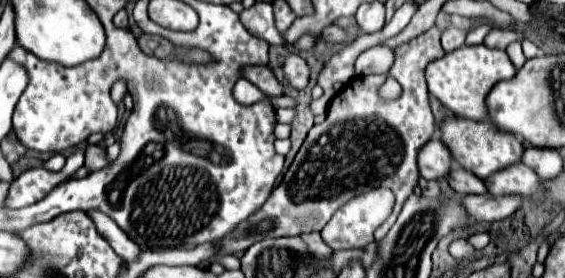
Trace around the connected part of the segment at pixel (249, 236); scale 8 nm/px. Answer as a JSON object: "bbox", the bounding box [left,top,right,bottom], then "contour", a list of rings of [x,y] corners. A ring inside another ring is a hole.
{"bbox":[214,26,444,258],"contour":[[[434,26],[396,48],[396,60],[392,72],[388,72],[402,86],[402,94],[396,100],[384,100],[378,96],[378,88],[384,84],[386,76],[352,78],[330,100],[326,120],[310,128],[294,162],[262,208],[240,222],[236,230],[214,242],[218,246],[216,258],[246,252],[254,242],[264,238],[298,236],[302,232],[322,230],[334,210],[356,194],[368,192],[376,186],[390,188],[396,196],[394,212],[380,228],[376,228],[376,240],[380,242],[396,222],[404,200],[412,194],[418,182],[416,156],[420,146],[424,146],[428,136],[434,134],[434,116],[428,104],[424,68],[444,54],[440,34],[440,28]]]}

